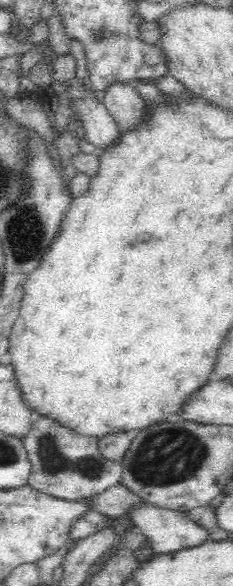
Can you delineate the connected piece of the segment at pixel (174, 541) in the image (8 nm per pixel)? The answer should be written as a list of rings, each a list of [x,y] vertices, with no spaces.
[[[151,505],[133,510],[128,515],[132,523],[147,537],[154,555],[197,548],[210,542],[211,531],[186,518],[183,513]]]

